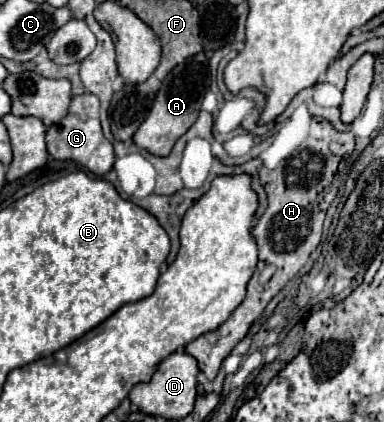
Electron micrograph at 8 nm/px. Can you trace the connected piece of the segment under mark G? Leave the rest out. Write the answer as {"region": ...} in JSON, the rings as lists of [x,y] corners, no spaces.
{"region":[[[94,94],[74,96],[66,118],[62,118],[62,122],[56,122],[46,130],[46,148],[48,148],[48,154],[56,160],[74,160],[76,164],[86,166],[96,176],[104,176],[114,164],[114,150],[112,150],[112,144],[102,134],[98,108],[100,108],[100,102]]]}

